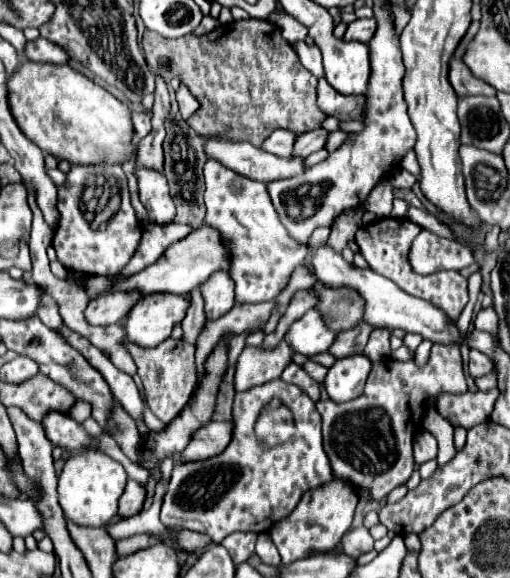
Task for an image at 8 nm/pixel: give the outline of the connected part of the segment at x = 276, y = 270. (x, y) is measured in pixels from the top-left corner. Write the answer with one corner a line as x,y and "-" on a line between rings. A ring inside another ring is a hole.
207,160
203,175
207,182
204,202
207,204
205,222
217,228
225,240
225,246
231,250
231,278
235,280
235,302
265,302
275,300
297,266
307,266
313,272
313,266
307,258
309,246
299,244
289,236
285,226
279,222
279,216
267,194
263,182
247,180
237,172
227,170
215,160

